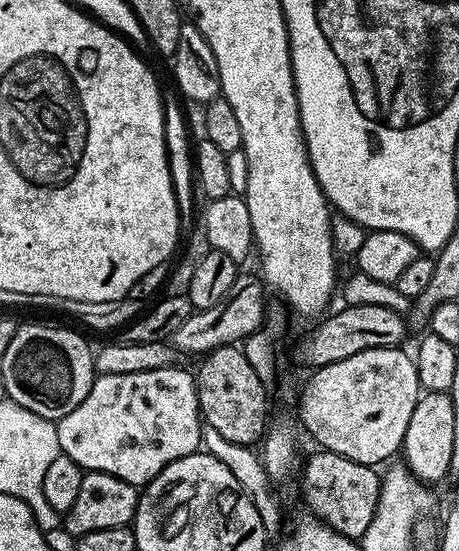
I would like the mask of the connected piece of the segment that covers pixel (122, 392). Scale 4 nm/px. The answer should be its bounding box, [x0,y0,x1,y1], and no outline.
[56,366,203,486]

